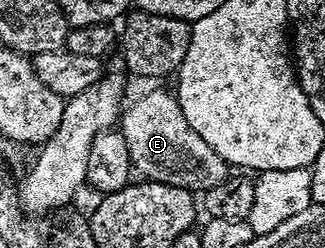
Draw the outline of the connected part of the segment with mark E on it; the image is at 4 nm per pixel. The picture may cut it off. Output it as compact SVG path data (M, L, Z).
M152 91L141 99L129 102L123 108L118 120L119 126L124 126L124 143L128 146L127 158L133 164L140 166L141 176L158 183L171 183L174 187L196 189L204 179L204 163L214 159L214 152L203 137L198 134L184 117L184 110L180 108L179 98L168 91Z

